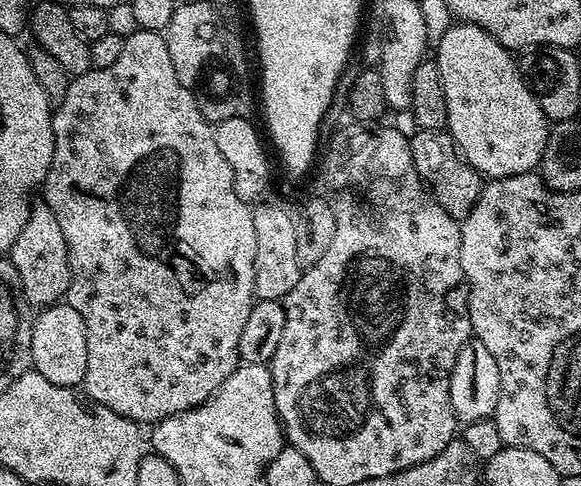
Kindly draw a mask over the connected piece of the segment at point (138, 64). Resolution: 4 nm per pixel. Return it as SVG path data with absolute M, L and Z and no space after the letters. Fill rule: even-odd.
M138 29L134 30L129 37L124 38L123 43L125 48L121 51L121 57L109 68L92 68L85 71L84 74L74 75L69 84L69 92L65 92L65 100L61 100L54 107L51 116L51 123L53 124L53 160L51 161L47 178L41 187L41 198L42 201L49 204L49 208L53 208L53 216L57 216L57 224L61 224L61 233L65 235L65 244L69 252L71 283L67 289L65 301L67 305L77 308L77 312L81 312L81 320L85 320L85 332L87 333L87 343L89 344L89 364L85 364L85 380L83 381L82 389L85 394L87 390L88 395L86 394L86 397L95 406L113 408L113 412L117 412L117 416L125 416L129 420L140 424L146 424L146 422L154 424L174 414L198 408L205 400L212 398L217 392L217 388L221 388L221 384L225 384L225 380L229 380L232 372L240 366L239 345L241 344L241 331L245 329L245 320L249 320L251 307L257 301L255 289L253 288L253 260L257 260L257 228L253 228L252 207L243 202L241 196L237 196L235 181L233 180L233 168L229 168L225 156L221 156L221 152L217 148L212 123L207 122L205 116L201 116L199 98L197 94L194 94L196 91L190 86L181 84L181 80L177 80L177 68L173 68L173 60L169 56L169 48L165 44L163 34L158 30Z

